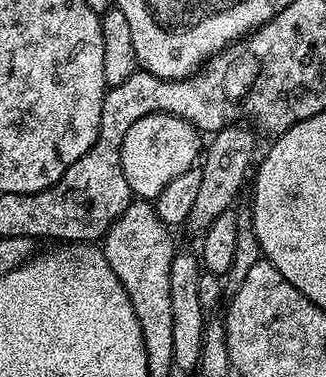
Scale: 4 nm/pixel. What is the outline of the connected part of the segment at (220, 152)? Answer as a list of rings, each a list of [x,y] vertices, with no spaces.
[[[244,124],[228,125],[212,134],[210,143],[203,153],[203,160],[199,168],[201,178],[199,179],[199,191],[195,198],[195,204],[191,206],[191,215],[187,222],[187,229],[196,235],[203,235],[219,219],[219,215],[230,212],[234,208],[233,200],[237,197],[237,191],[245,179],[245,168],[253,157],[253,133],[252,128]]]

